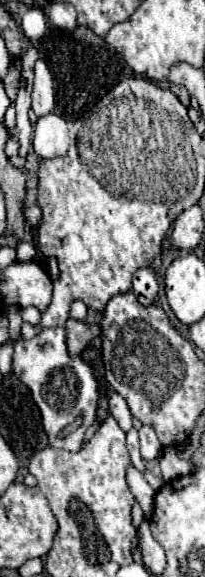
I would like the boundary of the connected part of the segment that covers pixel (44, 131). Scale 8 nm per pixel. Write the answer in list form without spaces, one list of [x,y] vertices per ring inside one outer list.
[[[49,112],[41,116],[33,132],[33,150],[39,158],[55,158],[67,154],[69,148],[69,129],[61,116]]]

